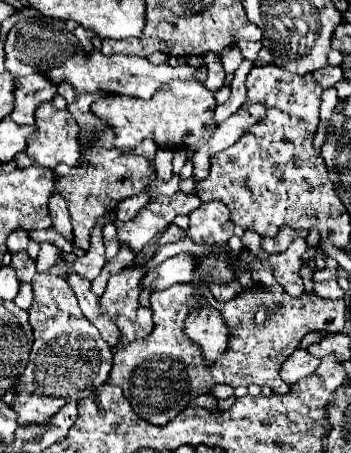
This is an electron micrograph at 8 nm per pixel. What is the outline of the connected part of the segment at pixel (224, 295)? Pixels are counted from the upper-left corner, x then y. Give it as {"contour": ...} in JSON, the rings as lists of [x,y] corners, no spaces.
{"contour":[[[233,281],[231,285],[225,285],[225,283],[215,283],[215,287],[211,287],[211,291],[215,293],[215,299],[217,301],[229,301],[229,299],[233,299],[235,295],[239,295],[241,291],[243,291],[243,287],[237,283],[237,281]]]}

